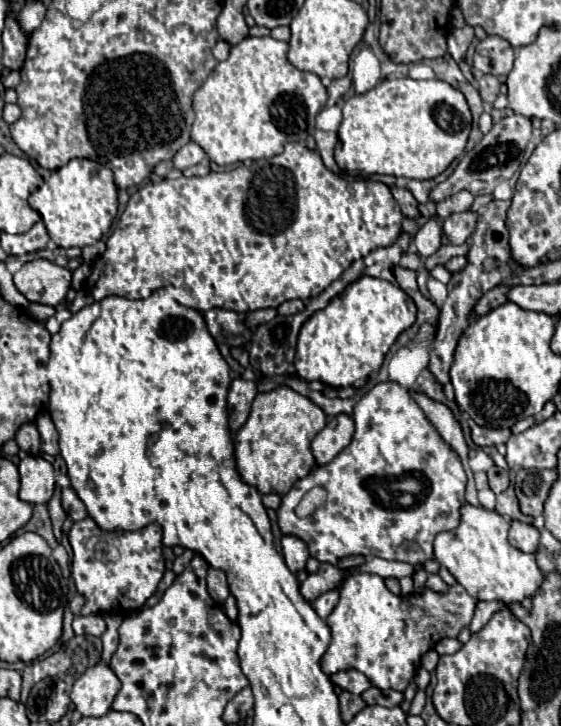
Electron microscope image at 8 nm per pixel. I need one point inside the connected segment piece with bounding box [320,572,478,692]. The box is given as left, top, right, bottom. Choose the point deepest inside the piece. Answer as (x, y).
(383, 635)

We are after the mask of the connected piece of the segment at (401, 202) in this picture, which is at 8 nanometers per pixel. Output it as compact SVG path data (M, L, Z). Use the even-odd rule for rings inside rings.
M392 186L392 196L396 198L402 214L406 214L408 218L416 218L416 216L418 216L418 208L416 208L418 202L414 202L414 196L412 196L406 188L402 188L402 186Z

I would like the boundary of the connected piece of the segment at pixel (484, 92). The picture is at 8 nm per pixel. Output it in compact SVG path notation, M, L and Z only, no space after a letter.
M484 74L480 80L478 80L478 90L480 90L480 96L486 104L492 104L500 92L500 82L496 76L492 74Z

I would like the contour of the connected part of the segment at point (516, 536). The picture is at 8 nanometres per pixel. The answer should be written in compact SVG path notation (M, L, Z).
M516 520L510 524L508 540L518 550L534 554L536 548L538 548L538 538L540 538L540 532L532 524L522 524L522 522L516 522Z

